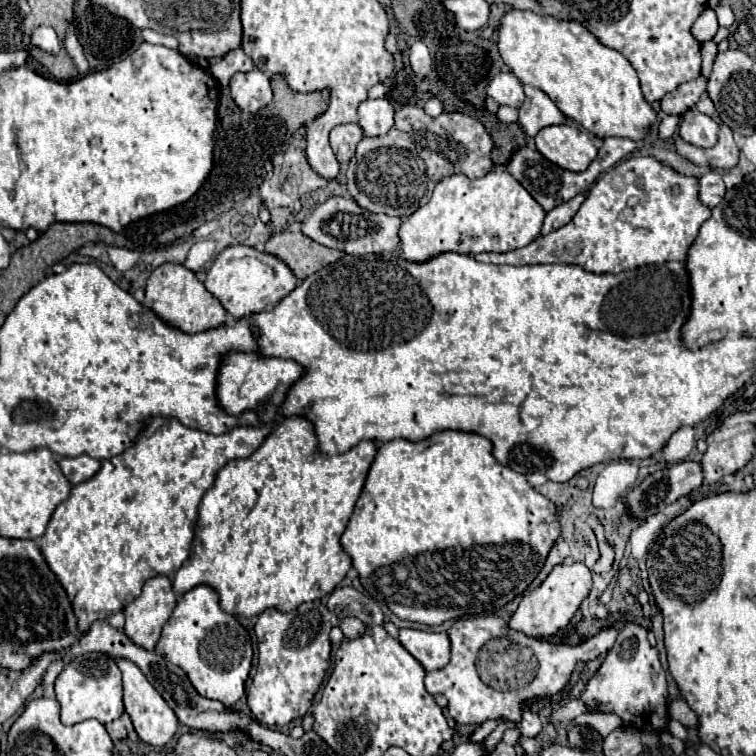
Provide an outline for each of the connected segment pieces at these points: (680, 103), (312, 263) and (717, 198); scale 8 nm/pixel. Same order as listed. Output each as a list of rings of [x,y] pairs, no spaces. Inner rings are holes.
[[[696,77],[692,81],[682,83],[678,89],[674,89],[672,93],[666,93],[660,99],[660,105],[666,107],[668,115],[680,115],[682,111],[694,107],[694,103],[698,101],[700,93],[706,89],[706,77]]]
[[[300,231],[276,233],[272,239],[266,241],[264,253],[284,261],[290,267],[290,271],[296,275],[296,279],[300,281],[344,257],[344,251],[324,247]]]
[[[716,169],[700,177],[700,199],[704,205],[716,207],[724,199],[724,193],[726,193],[726,185]]]

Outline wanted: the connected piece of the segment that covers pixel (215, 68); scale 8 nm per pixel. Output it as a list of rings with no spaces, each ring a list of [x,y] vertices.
[[[234,49],[228,55],[224,55],[218,63],[210,67],[210,73],[224,85],[234,73],[238,71],[252,71],[256,65],[254,61],[244,53],[244,49]]]

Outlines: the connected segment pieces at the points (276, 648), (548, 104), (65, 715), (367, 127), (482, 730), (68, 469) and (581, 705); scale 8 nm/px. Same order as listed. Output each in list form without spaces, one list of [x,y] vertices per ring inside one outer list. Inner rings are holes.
[[[320,601],[302,603],[298,609],[288,613],[280,613],[272,607],[258,617],[254,627],[258,637],[258,671],[248,691],[248,707],[258,723],[278,729],[306,715],[312,697],[330,667],[328,635],[336,625],[338,617]]]
[[[524,85],[524,93],[526,93],[526,99],[524,99],[522,107],[518,109],[518,113],[520,113],[518,123],[530,137],[534,137],[540,129],[544,129],[548,125],[566,123],[564,113],[554,105],[554,101],[542,89]]]
[[[86,653],[70,661],[54,683],[56,699],[62,705],[62,723],[76,725],[86,719],[110,723],[122,715],[122,675],[116,659],[104,653]]]
[[[366,99],[358,107],[360,127],[368,137],[382,137],[394,125],[394,109],[388,99]]]
[[[486,721],[486,723],[482,723],[482,725],[472,733],[470,741],[472,741],[472,743],[482,743],[482,741],[496,729],[496,725],[498,725],[498,721]]]
[[[78,455],[78,457],[62,457],[60,459],[60,469],[64,473],[64,477],[78,485],[86,479],[90,479],[98,469],[100,469],[100,461],[90,457],[90,455]]]
[[[574,699],[574,701],[568,701],[560,711],[554,711],[552,721],[572,721],[572,719],[576,719],[588,711],[590,711],[590,707],[584,701]]]

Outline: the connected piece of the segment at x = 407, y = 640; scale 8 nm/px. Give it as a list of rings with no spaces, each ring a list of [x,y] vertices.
[[[400,629],[400,643],[406,651],[416,657],[426,671],[442,669],[450,661],[450,639],[448,635],[436,631]]]

